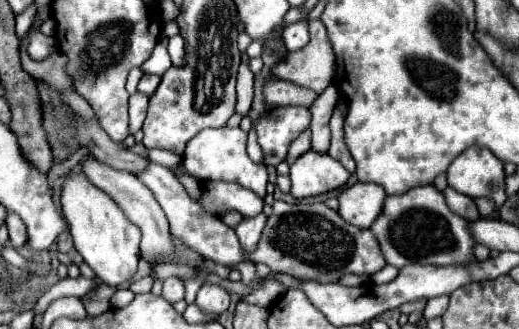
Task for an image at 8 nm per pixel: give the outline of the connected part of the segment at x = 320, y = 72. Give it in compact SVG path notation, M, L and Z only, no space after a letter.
M309 19L307 23L311 33L309 45L297 53L287 52L283 61L275 63L273 73L277 79L321 93L335 79L335 53L325 25L319 19Z

